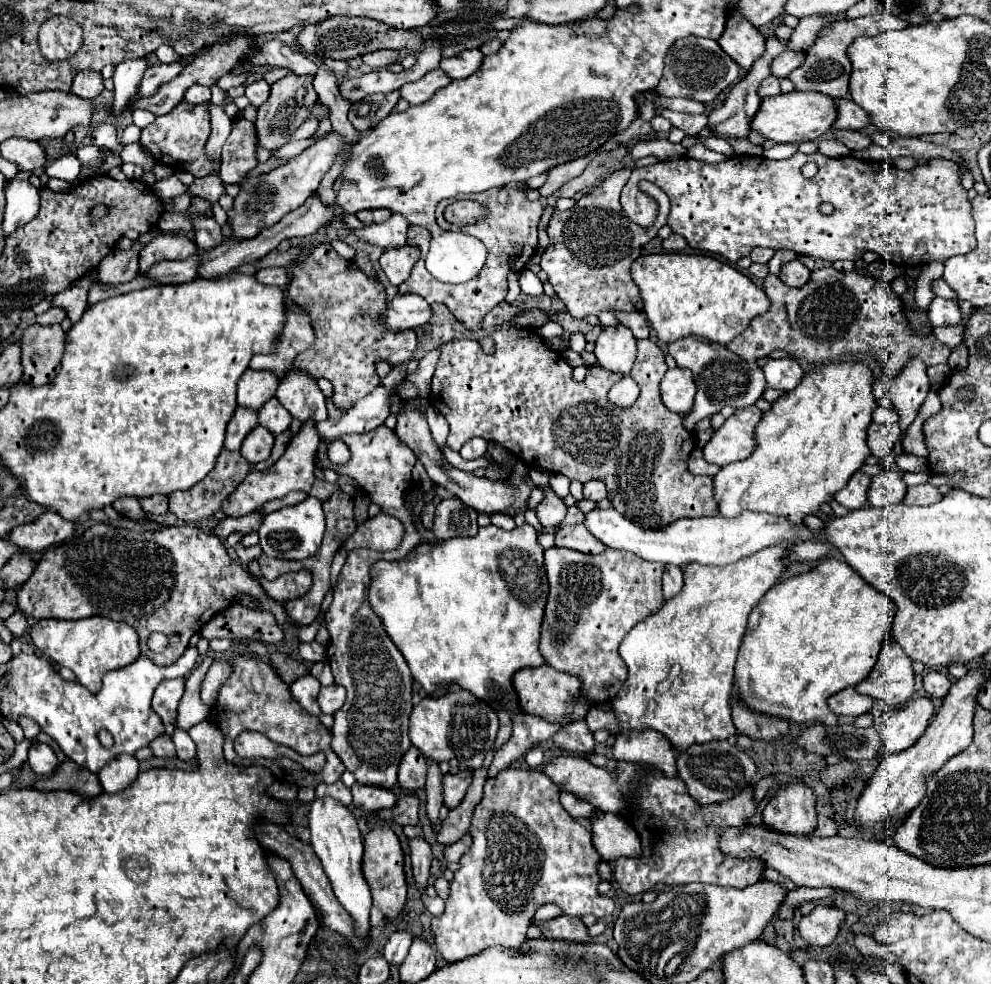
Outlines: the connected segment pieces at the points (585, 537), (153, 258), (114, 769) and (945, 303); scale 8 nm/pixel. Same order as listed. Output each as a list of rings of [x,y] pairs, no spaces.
[[[582,524],[562,526],[554,532],[554,536],[556,536],[556,546],[578,550],[584,554],[600,554],[602,550],[606,550],[606,546],[602,546],[602,542],[598,542]]]
[[[162,234],[154,238],[140,250],[140,270],[148,270],[148,266],[160,260],[184,260],[198,252],[198,246],[188,236],[170,236]]]
[[[120,754],[112,758],[100,772],[98,778],[102,782],[104,792],[122,792],[126,790],[138,776],[140,762],[130,754]]]
[[[934,298],[928,310],[930,322],[934,326],[948,326],[948,324],[958,324],[962,314],[960,306],[956,300],[946,300],[946,298]]]

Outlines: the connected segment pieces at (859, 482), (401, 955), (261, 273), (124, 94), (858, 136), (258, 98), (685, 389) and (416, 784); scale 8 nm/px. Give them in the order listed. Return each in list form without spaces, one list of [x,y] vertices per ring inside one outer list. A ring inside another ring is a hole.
[[[856,472],[848,480],[848,484],[836,492],[836,500],[848,510],[862,508],[864,504],[868,504],[868,486],[870,486],[870,476],[864,472]]]
[[[394,932],[384,946],[384,958],[388,960],[388,964],[400,966],[404,962],[404,958],[408,956],[410,944],[412,944],[410,932]]]
[[[262,268],[256,272],[258,282],[272,286],[286,286],[290,282],[290,274],[286,268]]]
[[[126,60],[122,64],[116,66],[114,70],[114,106],[112,106],[112,114],[114,116],[122,116],[128,100],[134,96],[134,90],[138,90],[138,82],[142,80],[142,74],[146,70],[146,60]]]
[[[832,128],[836,138],[846,144],[850,150],[862,150],[862,148],[868,148],[872,144],[872,138],[870,134],[864,134],[860,130],[838,130],[838,128]]]
[[[264,80],[254,82],[254,84],[248,84],[246,96],[250,98],[250,102],[252,102],[256,108],[260,108],[260,106],[268,100],[268,96],[270,96],[270,86],[268,86]]]
[[[672,368],[664,374],[662,380],[662,400],[664,406],[672,412],[678,414],[688,414],[694,406],[694,394],[696,394],[696,384],[692,380],[690,370],[686,368]]]
[[[414,746],[404,754],[400,762],[398,784],[410,792],[416,792],[426,784],[426,758]]]

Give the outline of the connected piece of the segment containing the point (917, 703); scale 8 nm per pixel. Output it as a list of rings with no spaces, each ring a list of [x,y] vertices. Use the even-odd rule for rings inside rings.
[[[918,696],[899,708],[887,707],[882,714],[884,750],[888,754],[910,748],[926,730],[932,714],[934,700],[930,696]]]

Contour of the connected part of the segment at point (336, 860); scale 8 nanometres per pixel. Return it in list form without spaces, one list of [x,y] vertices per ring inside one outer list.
[[[316,798],[310,806],[310,832],[312,832],[312,848],[318,854],[318,858],[322,860],[322,866],[332,882],[334,894],[340,900],[340,904],[352,914],[354,918],[354,926],[356,926],[356,934],[360,938],[368,936],[370,930],[370,906],[372,906],[372,898],[370,898],[370,888],[362,876],[362,836],[356,824],[356,818],[352,816],[352,812],[342,806],[336,798]]]

